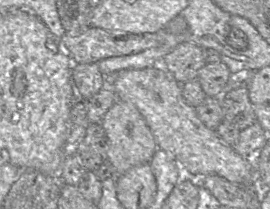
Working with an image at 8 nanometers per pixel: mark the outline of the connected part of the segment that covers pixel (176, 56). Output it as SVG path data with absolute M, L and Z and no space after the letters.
M192 42L178 44L164 57L164 67L181 85L197 79L199 70L206 64L205 49Z

